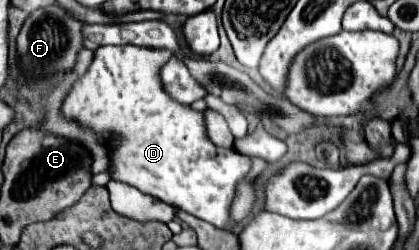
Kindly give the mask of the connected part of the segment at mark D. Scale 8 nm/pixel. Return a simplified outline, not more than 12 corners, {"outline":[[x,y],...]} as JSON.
{"outline":[[98,47],[62,111],[112,177],[230,231],[252,161],[170,99],[168,51]]}

